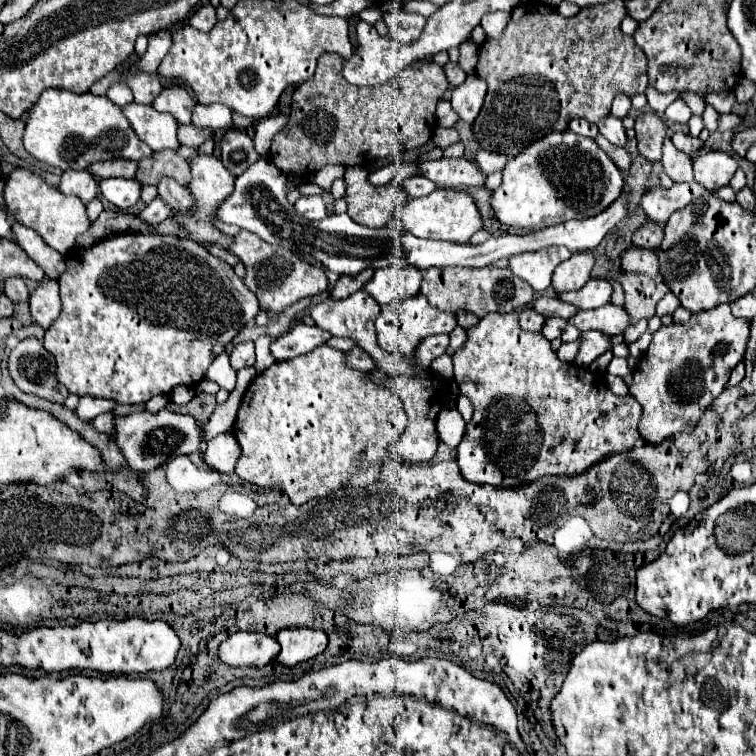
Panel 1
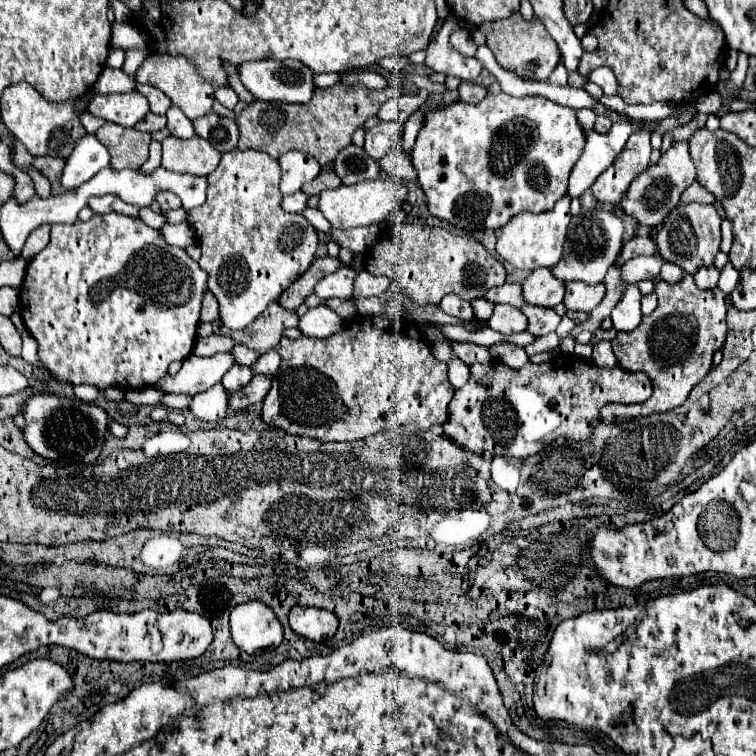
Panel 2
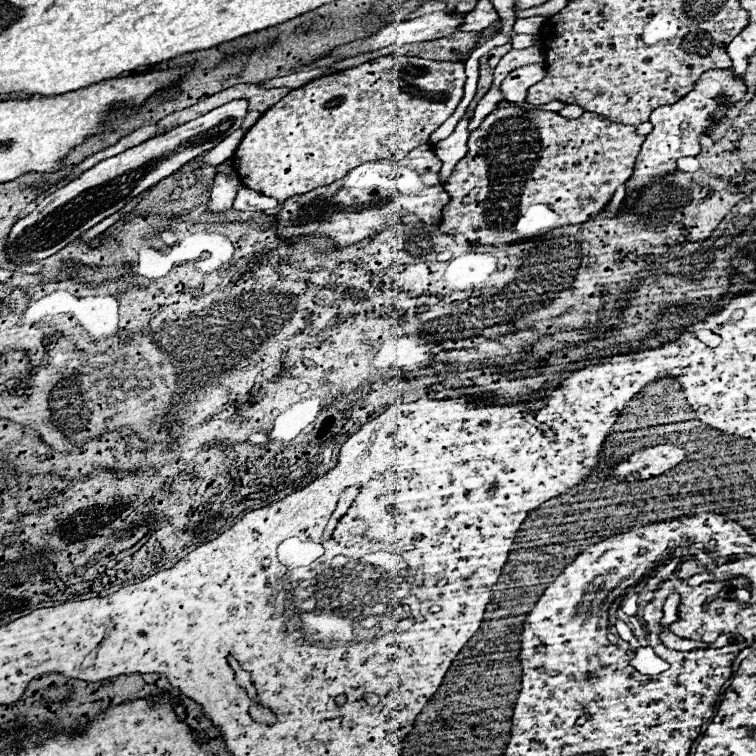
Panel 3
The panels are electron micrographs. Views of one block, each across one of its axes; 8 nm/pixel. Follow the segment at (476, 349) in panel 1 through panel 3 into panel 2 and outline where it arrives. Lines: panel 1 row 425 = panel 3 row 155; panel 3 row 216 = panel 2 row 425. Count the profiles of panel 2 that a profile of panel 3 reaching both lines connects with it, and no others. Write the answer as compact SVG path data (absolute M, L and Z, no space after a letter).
M558 356L548 364L528 362L520 370L498 362L474 364L470 380L452 396L444 432L472 452L526 458L556 438L586 440L604 404L644 402L648 396L652 396L652 380L646 372L626 374L622 368L598 368L576 356Z

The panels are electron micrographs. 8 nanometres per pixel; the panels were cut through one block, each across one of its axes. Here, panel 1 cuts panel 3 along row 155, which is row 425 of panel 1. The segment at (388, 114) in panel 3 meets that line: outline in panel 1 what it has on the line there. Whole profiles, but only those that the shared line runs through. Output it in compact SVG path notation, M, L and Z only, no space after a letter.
M322 344L322 346L318 346L316 350L312 350L304 356L272 364L268 370L264 370L262 374L258 374L250 382L248 390L244 392L244 398L242 398L242 404L240 404L240 410L238 410L238 418L236 418L236 424L234 424L234 428L236 428L234 436L236 436L236 440L242 448L242 458L238 460L236 474L242 480L246 480L250 484L256 484L260 488L278 488L278 490L286 492L288 498L292 500L292 504L306 504L308 500L328 496L330 492L340 490L340 488L366 488L366 486L376 484L380 480L382 466L390 460L390 444L394 444L402 436L406 424L408 424L408 416L404 412L404 406L402 406L400 398L394 394L394 390L390 390L384 384L376 384L374 380L368 378L366 372L358 372L358 370L350 368L344 352Z

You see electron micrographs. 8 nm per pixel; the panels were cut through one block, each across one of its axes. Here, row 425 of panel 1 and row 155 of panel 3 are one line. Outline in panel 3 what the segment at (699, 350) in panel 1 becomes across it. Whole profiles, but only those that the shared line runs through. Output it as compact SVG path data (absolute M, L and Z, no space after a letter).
M712 69L710 72L704 72L696 82L696 88L688 96L684 96L676 104L660 106L650 114L650 122L654 124L654 130L646 136L634 166L634 174L628 182L630 184L654 182L674 174L676 160L684 156L700 154L700 136L704 136L710 130L710 126L720 122L726 116L728 108L732 108L744 96L746 96L746 86L740 80L740 76L736 76L731 69Z

